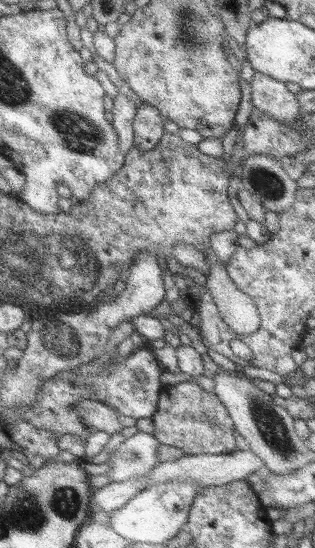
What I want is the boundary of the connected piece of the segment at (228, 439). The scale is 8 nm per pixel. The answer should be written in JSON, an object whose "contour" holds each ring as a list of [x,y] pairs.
{"contour":[[[194,380],[164,385],[151,419],[154,422],[154,438],[161,445],[180,449],[185,455],[230,454],[238,449],[233,435],[233,422],[225,406],[215,394],[204,391]]]}

